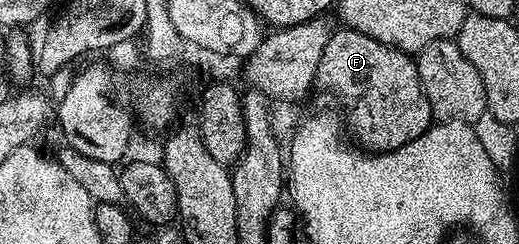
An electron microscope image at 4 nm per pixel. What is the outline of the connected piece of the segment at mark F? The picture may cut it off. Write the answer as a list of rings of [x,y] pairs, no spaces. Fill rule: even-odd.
[[[337,29],[322,52],[315,85],[329,90],[348,109],[346,126],[368,152],[402,148],[434,124],[432,109],[420,86],[416,59],[357,30]]]

